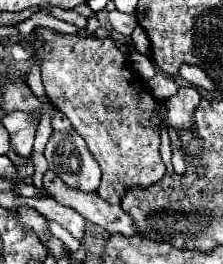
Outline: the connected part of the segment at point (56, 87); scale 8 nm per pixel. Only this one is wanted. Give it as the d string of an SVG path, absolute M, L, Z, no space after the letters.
M35 28L45 40L45 58L41 62L43 86L47 98L71 120L75 132L83 136L89 152L97 158L103 178L97 194L107 202L121 202L123 194L133 188L145 188L159 182L165 176L165 164L159 156L159 132L149 126L149 116L157 108L155 98L147 92L137 74L129 68L125 54L119 52L111 38L81 38L59 34L53 28Z

